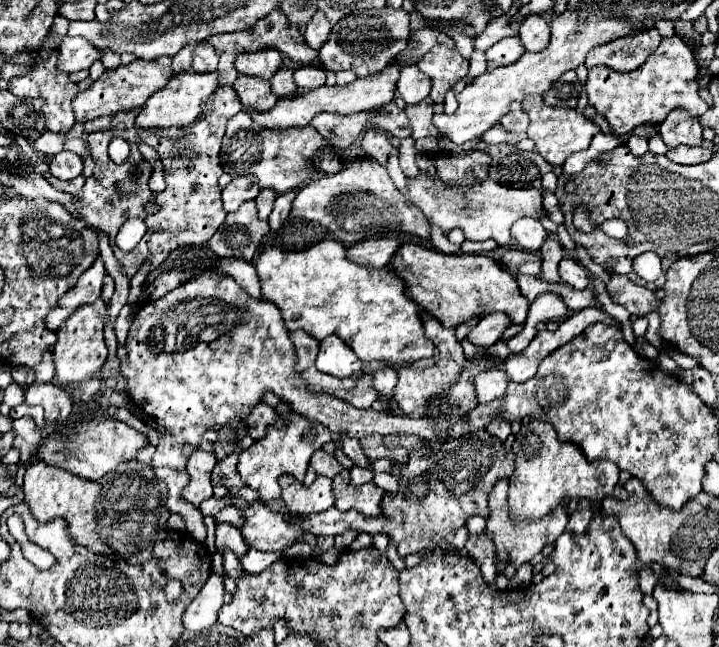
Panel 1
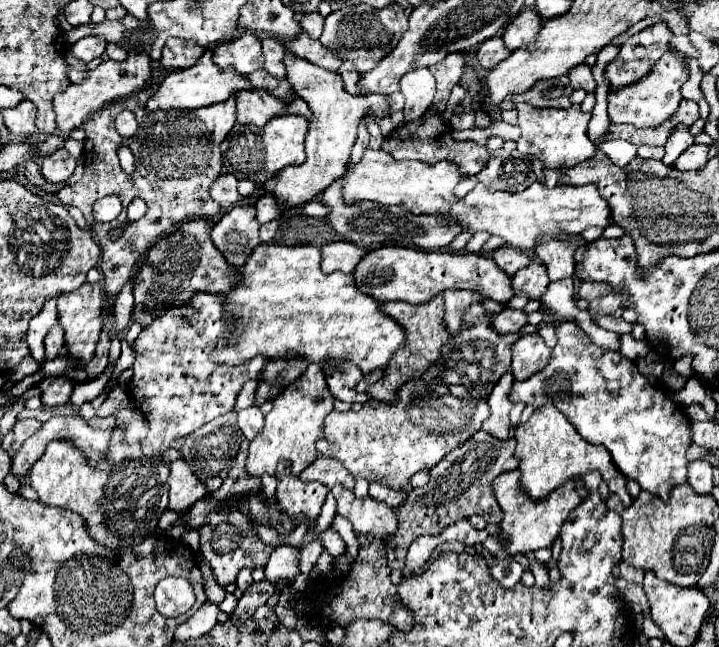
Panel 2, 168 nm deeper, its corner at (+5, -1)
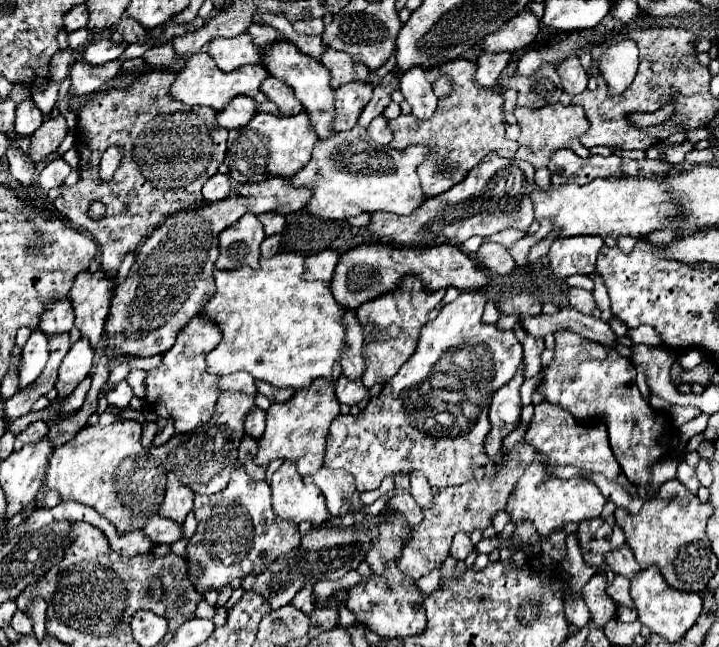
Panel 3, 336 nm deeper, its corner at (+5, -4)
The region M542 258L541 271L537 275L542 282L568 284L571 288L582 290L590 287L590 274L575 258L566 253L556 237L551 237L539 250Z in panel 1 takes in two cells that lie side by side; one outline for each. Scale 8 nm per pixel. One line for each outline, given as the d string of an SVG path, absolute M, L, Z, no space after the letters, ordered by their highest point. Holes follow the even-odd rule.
M551 237L539 250L540 258L542 258L541 271L537 275L542 282L565 284L559 277L559 264L564 261L567 255L563 245L557 240L556 237Z
M567 254L559 264L559 277L571 288L582 290L590 287L590 274L588 268L582 266L575 258Z

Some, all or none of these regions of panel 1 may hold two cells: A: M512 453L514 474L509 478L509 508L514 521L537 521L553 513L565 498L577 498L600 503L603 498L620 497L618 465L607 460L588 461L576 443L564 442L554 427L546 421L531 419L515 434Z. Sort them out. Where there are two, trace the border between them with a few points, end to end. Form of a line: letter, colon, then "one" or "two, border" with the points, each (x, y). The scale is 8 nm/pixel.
A: one

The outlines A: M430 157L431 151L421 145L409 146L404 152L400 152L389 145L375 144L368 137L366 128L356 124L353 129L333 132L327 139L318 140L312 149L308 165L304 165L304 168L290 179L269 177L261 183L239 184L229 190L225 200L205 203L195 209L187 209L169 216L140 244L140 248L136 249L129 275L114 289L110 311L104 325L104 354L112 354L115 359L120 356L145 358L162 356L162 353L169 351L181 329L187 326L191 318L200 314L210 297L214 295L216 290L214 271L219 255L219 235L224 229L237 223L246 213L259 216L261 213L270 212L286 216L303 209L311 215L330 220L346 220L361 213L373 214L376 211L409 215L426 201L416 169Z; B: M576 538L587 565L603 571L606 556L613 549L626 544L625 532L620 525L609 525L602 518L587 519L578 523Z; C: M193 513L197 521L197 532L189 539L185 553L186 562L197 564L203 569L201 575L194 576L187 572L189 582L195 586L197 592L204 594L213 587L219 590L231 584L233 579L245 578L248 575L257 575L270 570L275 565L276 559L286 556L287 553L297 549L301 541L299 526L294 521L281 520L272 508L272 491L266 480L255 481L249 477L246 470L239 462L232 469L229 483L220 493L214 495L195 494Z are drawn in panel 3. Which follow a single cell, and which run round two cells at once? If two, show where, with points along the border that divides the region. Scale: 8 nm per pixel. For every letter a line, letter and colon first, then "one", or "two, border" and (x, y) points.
A: two, border (290, 179), (288, 181), (293, 186), (305, 186), (310, 191), (304, 208)
B: one
C: one

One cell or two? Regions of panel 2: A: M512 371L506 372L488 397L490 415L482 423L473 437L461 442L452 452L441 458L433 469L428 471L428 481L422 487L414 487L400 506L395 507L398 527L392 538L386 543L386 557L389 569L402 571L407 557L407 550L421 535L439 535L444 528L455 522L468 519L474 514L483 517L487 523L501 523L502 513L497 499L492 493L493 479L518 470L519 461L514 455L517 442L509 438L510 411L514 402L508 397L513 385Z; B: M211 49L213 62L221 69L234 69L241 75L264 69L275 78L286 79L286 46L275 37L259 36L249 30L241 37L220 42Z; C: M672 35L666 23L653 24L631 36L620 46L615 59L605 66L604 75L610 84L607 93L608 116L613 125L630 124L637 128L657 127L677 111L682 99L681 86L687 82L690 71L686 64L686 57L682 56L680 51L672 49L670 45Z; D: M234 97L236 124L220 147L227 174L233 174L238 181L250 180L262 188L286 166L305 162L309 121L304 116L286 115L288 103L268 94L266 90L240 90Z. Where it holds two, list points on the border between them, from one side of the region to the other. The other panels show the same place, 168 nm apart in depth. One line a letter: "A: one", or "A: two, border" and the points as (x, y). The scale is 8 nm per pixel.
A: two, border (480, 429), (498, 439), (507, 437)
B: two, border (261, 36), (262, 52), (264, 68)
C: two, border (671, 49), (638, 80), (621, 87), (610, 87)
D: two, border (285, 115), (273, 117), (261, 126), (252, 122), (236, 122)

